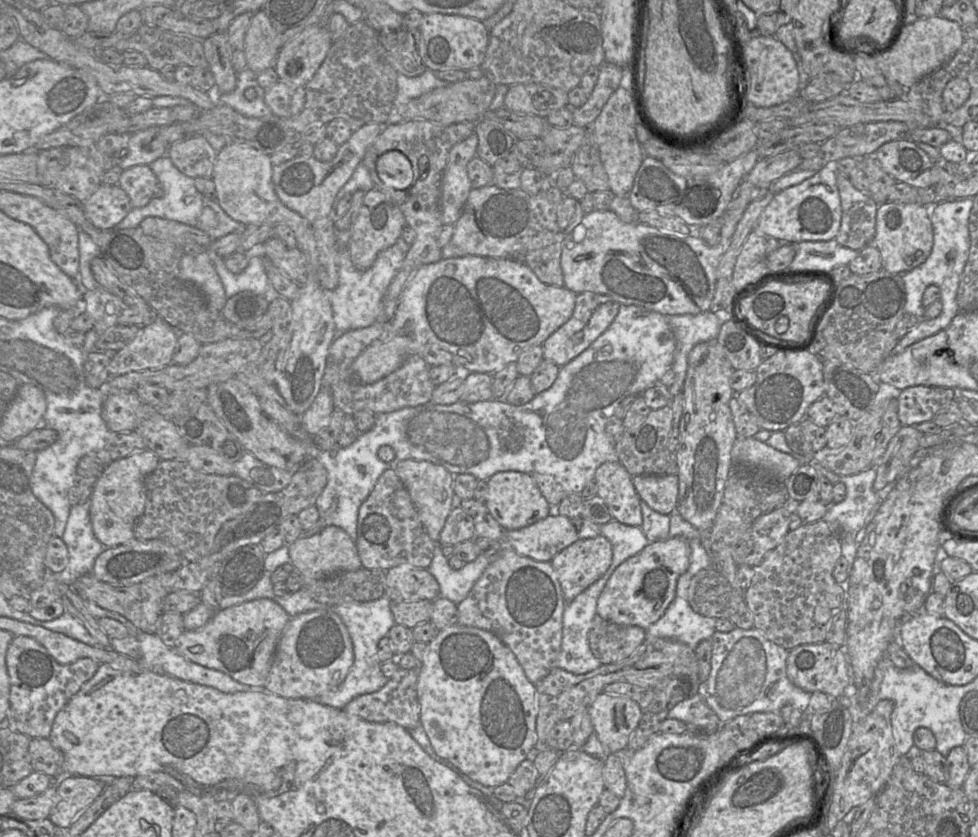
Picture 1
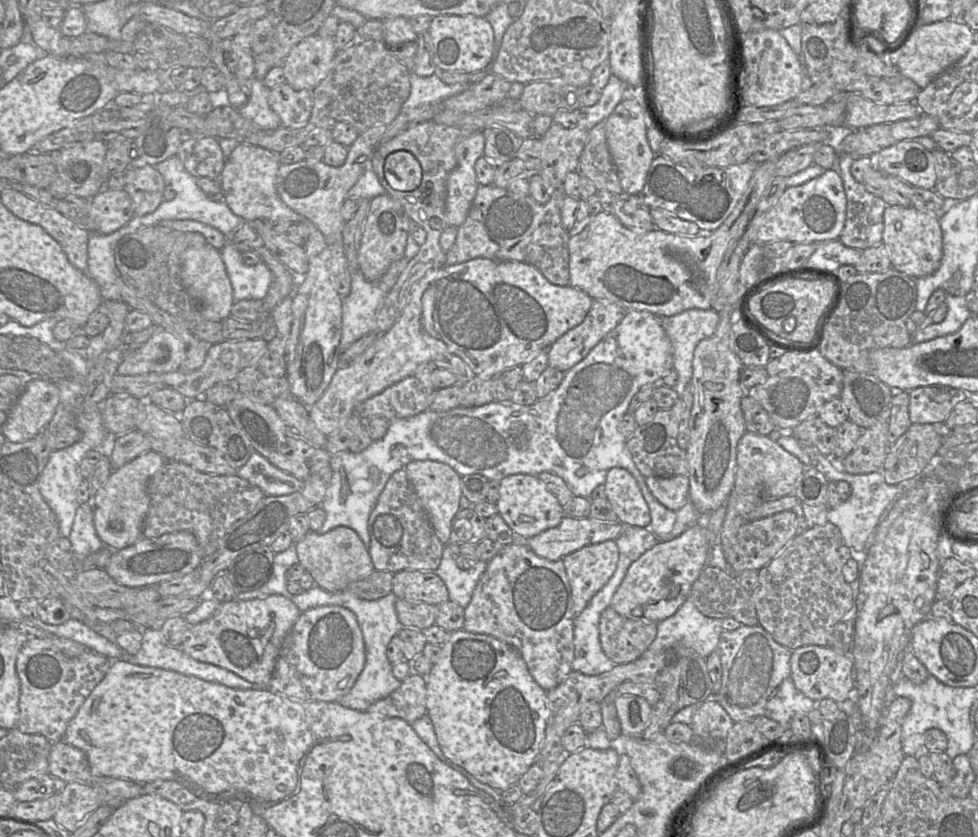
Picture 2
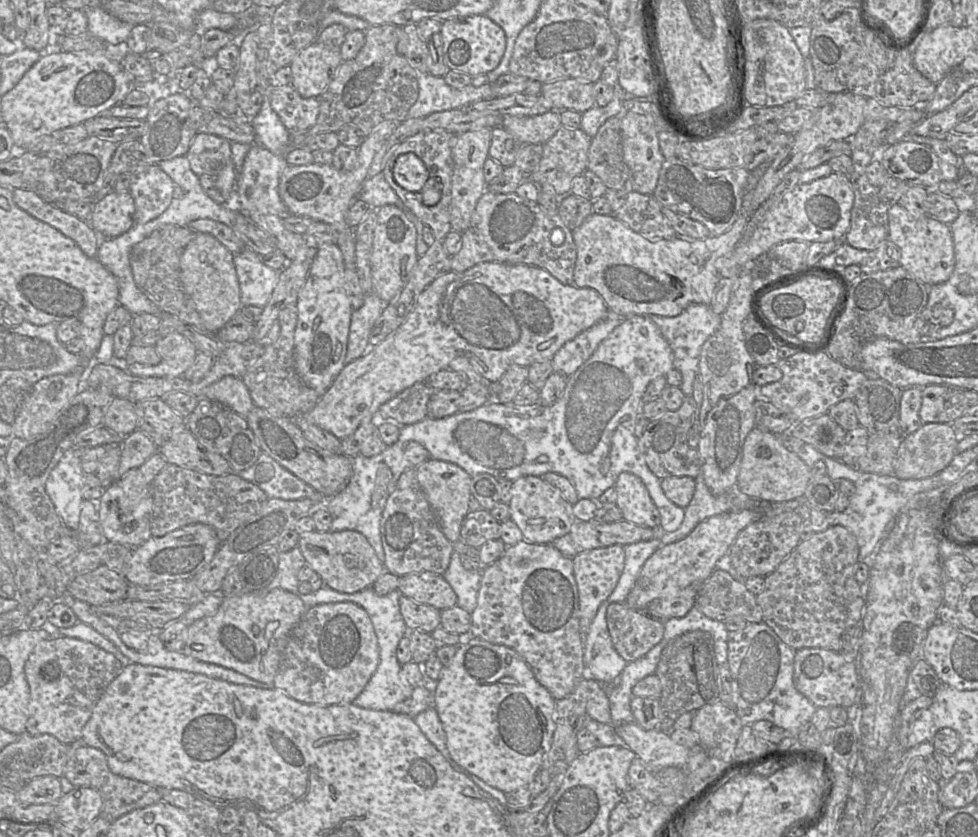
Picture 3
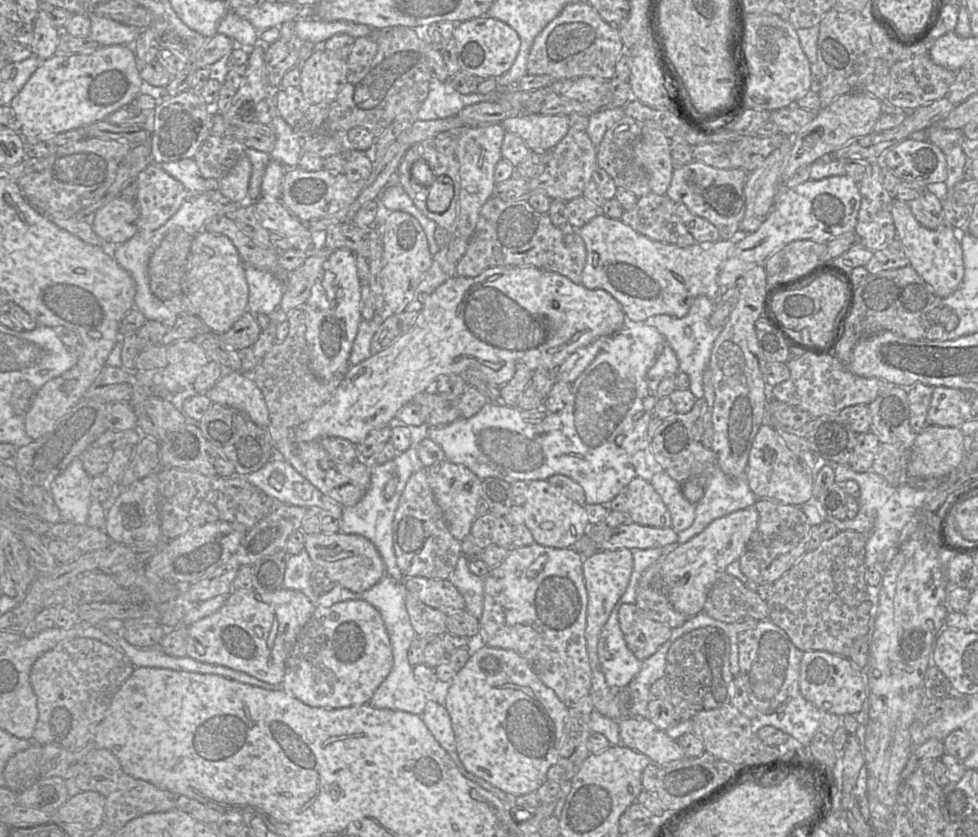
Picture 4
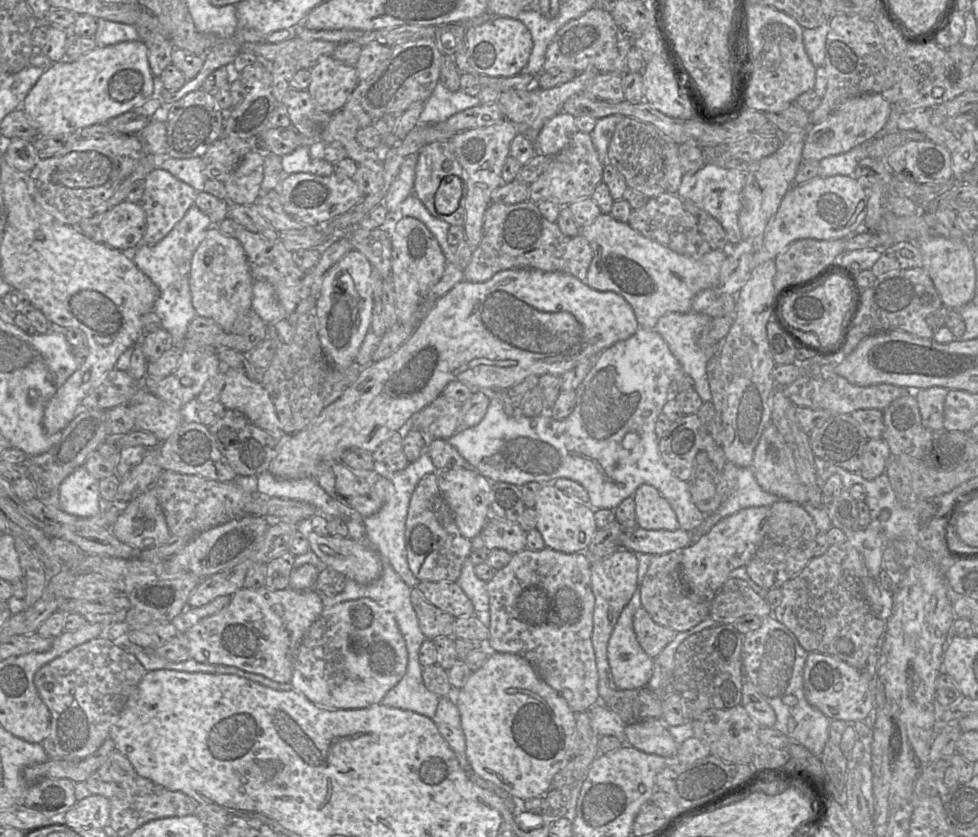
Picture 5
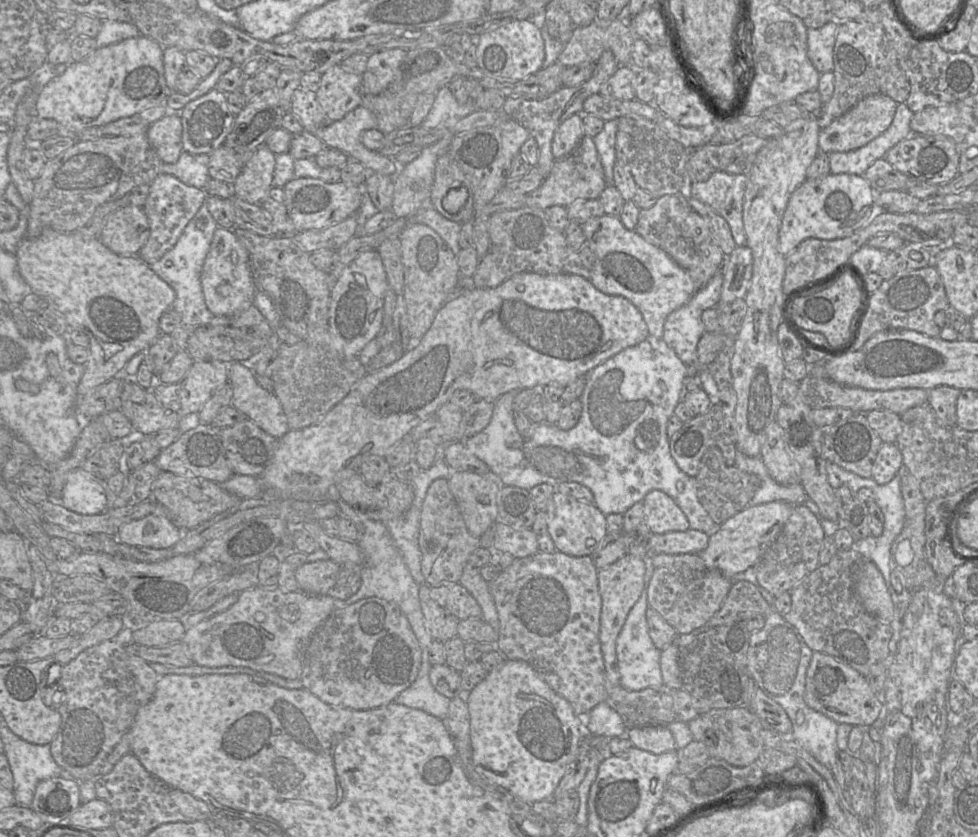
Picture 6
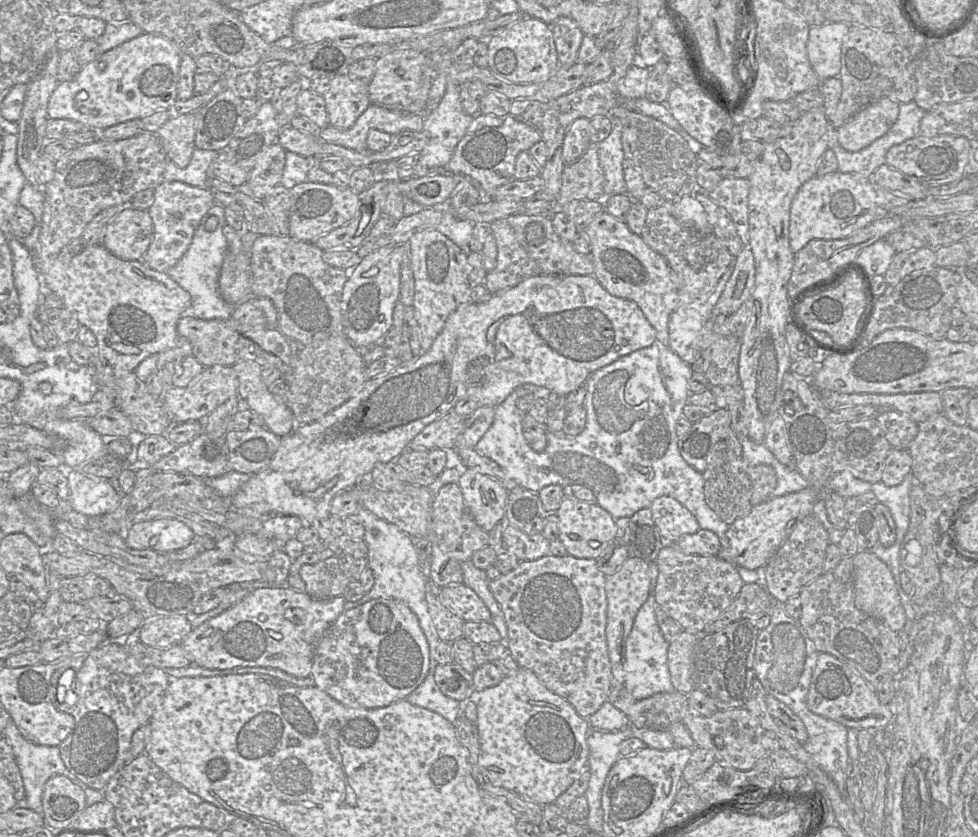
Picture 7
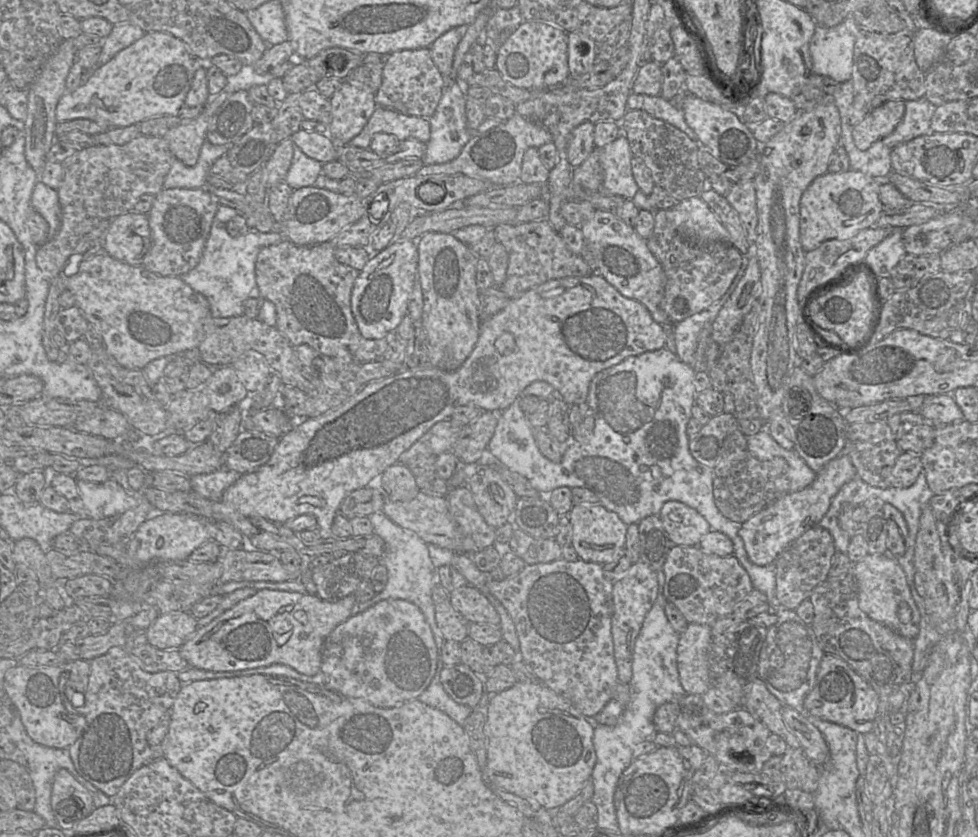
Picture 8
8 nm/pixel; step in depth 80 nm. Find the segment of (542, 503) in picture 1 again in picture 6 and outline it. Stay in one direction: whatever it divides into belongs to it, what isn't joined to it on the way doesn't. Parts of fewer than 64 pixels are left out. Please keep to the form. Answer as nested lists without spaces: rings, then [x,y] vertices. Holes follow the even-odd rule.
[[[559,491],[554,492],[544,512],[547,531],[557,551],[570,556],[591,556],[608,533],[606,515],[594,503],[577,500]]]

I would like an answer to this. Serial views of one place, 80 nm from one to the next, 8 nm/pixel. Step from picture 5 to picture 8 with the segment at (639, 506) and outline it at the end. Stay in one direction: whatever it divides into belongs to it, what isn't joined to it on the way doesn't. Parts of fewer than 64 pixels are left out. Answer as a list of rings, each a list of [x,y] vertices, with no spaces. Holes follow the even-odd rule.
[[[679,501],[665,502],[658,517],[676,545],[698,546],[701,538],[712,530],[699,512]]]

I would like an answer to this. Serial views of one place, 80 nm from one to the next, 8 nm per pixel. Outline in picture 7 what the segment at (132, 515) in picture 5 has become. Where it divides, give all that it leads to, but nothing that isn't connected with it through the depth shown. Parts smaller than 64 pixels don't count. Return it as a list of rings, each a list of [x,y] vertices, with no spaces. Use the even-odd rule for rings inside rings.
[[[154,519],[134,523],[123,534],[130,548],[169,552],[188,547],[196,535],[183,522],[175,519]]]

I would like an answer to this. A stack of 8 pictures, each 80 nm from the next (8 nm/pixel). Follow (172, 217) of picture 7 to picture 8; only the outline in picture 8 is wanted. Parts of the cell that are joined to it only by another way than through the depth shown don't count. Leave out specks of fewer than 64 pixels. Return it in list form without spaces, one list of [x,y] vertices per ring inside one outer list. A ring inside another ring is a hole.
[[[163,188],[154,196],[148,213],[151,245],[143,258],[143,266],[157,275],[173,277],[180,277],[196,267],[219,205],[205,189]]]

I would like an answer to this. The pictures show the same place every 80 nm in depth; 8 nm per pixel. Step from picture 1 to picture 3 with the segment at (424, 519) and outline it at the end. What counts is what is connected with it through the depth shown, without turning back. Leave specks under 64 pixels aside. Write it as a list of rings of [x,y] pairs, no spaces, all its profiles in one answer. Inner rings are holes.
[[[434,459],[422,462],[413,469],[423,493],[438,518],[443,534],[452,543],[459,541],[463,519],[470,512],[471,476],[456,464]]]

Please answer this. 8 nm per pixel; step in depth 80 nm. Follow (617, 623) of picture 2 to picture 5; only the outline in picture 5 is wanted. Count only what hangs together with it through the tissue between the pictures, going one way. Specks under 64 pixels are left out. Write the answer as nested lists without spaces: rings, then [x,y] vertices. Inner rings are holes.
[[[639,608],[635,612],[633,628],[642,649],[653,659],[663,651],[677,634],[676,631],[654,622],[644,608]]]

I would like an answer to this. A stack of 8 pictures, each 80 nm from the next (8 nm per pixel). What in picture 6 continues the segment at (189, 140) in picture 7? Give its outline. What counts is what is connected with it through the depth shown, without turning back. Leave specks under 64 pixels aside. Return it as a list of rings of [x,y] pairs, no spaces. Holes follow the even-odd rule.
[[[168,113],[145,132],[150,144],[164,163],[176,163],[183,152],[182,123],[179,113]]]

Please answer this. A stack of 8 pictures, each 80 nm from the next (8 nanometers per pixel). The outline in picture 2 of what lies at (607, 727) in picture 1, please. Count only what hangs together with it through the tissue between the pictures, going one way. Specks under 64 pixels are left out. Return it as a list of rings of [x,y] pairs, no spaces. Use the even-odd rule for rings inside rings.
[[[620,695],[615,699],[615,707],[621,733],[641,737],[650,722],[652,705],[639,696]]]

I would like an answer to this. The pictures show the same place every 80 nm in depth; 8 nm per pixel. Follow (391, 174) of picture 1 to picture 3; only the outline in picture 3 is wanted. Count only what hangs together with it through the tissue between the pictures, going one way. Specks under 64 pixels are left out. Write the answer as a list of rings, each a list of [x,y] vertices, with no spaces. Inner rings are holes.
[[[405,153],[397,157],[393,175],[398,185],[410,192],[421,191],[429,178],[424,162],[414,153]]]

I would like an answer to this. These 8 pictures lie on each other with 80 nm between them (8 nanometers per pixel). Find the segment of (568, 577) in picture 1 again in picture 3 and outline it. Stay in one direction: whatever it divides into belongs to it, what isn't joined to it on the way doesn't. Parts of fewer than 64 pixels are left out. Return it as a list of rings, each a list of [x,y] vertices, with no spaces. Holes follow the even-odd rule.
[[[615,544],[581,552],[572,558],[579,594],[580,634],[584,643],[590,625],[600,607],[615,590],[625,566],[624,546]]]

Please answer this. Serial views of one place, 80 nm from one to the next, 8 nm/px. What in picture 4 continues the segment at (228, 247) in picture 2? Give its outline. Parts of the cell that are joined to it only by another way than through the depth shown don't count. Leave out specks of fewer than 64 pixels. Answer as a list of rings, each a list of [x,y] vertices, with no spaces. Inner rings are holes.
[[[245,265],[245,278],[248,285],[248,310],[269,316],[280,305],[284,281],[273,274]]]

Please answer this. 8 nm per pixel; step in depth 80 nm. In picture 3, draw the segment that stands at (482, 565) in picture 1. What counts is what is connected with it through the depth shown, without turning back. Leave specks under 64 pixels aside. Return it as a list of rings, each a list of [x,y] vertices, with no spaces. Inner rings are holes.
[[[453,552],[450,564],[442,577],[457,595],[457,606],[472,613],[477,605],[477,596],[483,570],[466,570],[461,563],[461,554]]]

